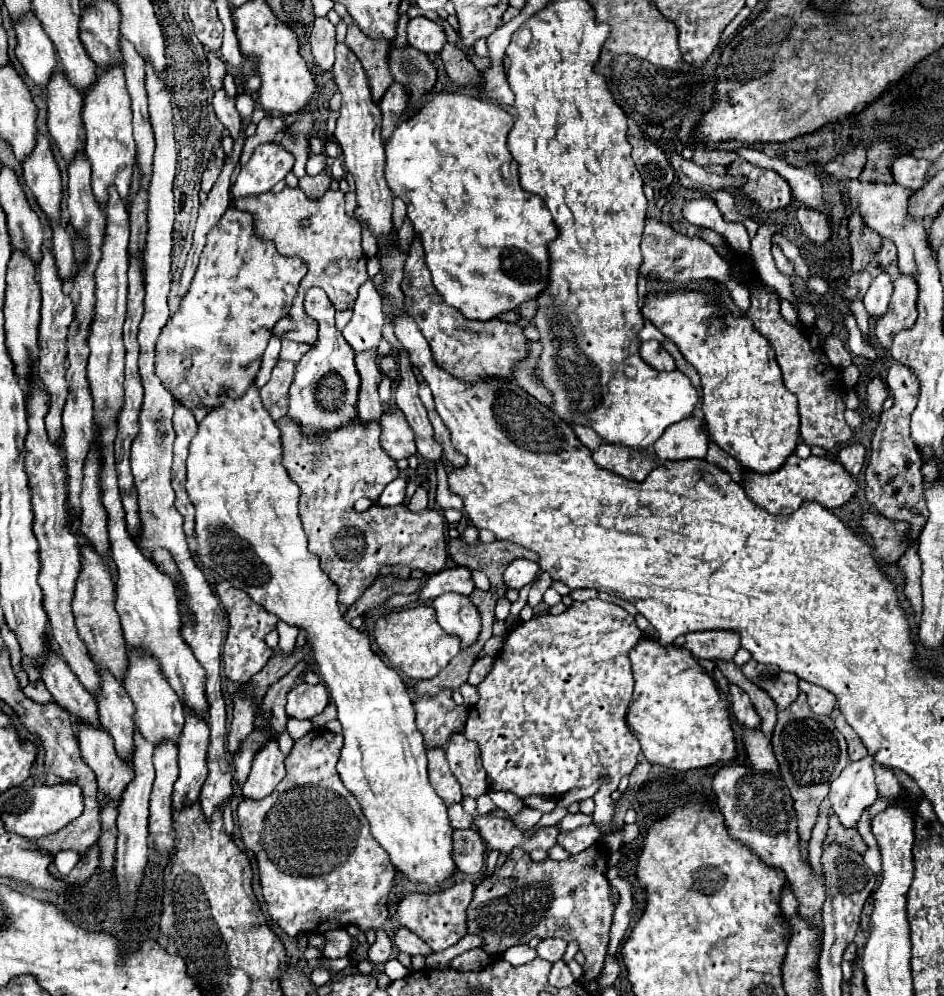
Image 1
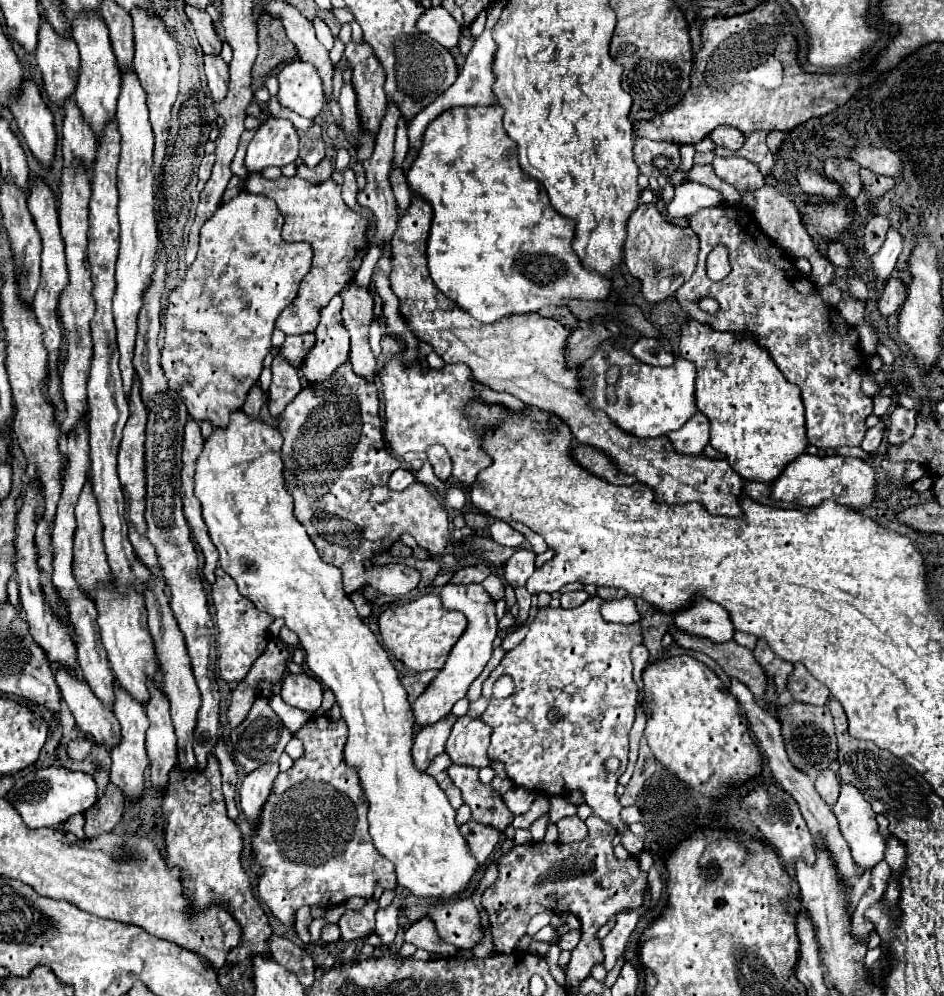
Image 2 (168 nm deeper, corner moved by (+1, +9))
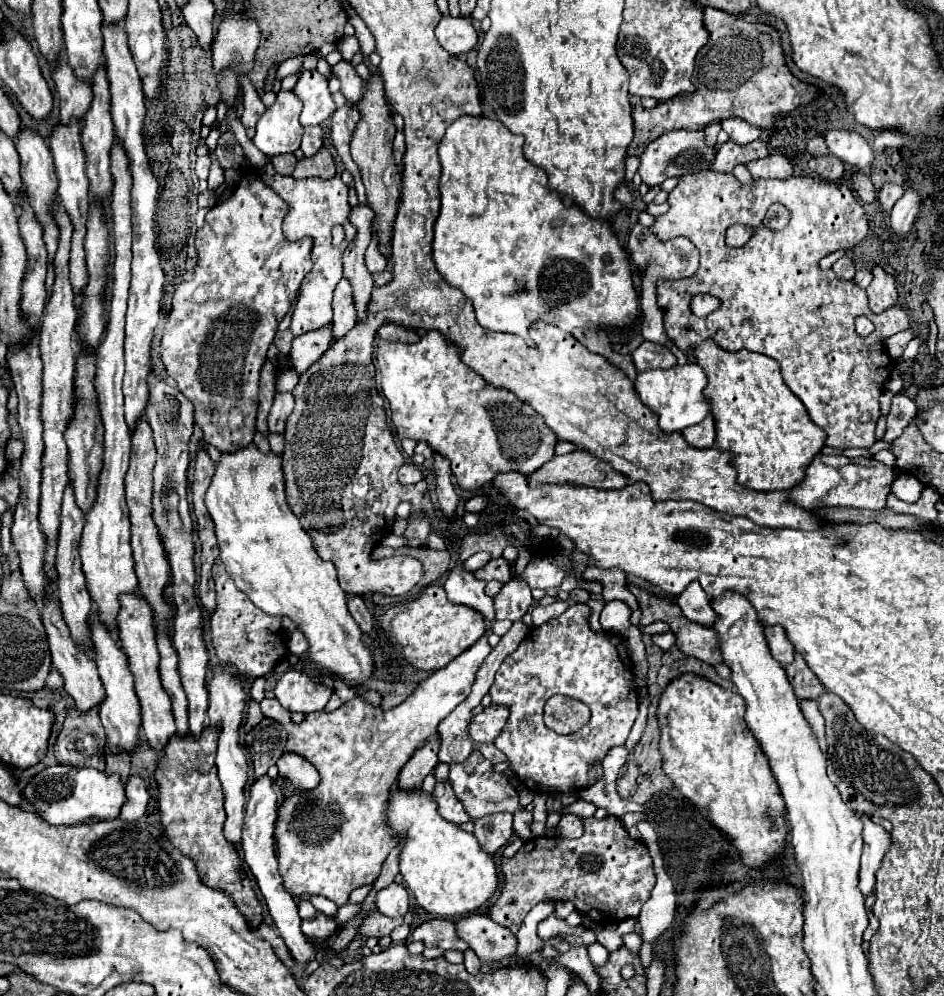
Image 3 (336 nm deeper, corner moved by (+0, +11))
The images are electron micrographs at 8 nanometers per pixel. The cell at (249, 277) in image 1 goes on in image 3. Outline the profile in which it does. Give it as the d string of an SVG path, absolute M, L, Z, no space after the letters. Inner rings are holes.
M244 173L232 195L214 205L208 213L206 213L206 223L202 229L198 229L198 235L196 235L196 251L198 251L198 265L194 269L194 279L192 281L184 281L176 287L176 293L174 293L174 299L172 299L172 311L170 311L170 317L166 321L166 327L164 327L164 337L162 337L162 363L168 371L168 375L176 381L176 387L182 391L184 397L188 397L194 405L194 419L196 419L196 425L200 425L200 429L204 431L204 441L208 445L214 445L220 453L232 453L242 449L242 447L248 447L254 439L254 433L256 433L256 411L258 411L258 383L260 383L260 369L266 361L266 351L268 351L268 345L272 343L274 335L276 335L276 329L278 329L278 323L282 321L282 317L288 313L290 309L290 303L294 301L296 293L298 293L298 287L302 283L302 279L308 275L308 271L312 269L312 261L310 261L310 251L312 251L312 239L310 237L304 237L296 243L288 241L284 235L282 235L282 219L284 215L288 213L288 205L286 201L272 189L264 183L264 179L258 175L258 173Z

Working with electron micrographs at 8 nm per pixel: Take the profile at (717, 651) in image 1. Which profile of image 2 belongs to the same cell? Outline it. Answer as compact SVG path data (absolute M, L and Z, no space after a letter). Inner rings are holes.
M695 601L687 613L679 613L679 617L675 617L675 627L693 637L705 637L713 643L731 641L735 633L727 609L711 601Z

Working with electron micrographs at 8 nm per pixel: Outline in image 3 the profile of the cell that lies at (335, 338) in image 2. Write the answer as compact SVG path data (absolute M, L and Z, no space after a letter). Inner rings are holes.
M342 279L334 291L334 321L332 321L332 329L336 339L340 335L346 335L348 329L352 329L358 321L356 317L356 307L352 301L352 285L348 279Z

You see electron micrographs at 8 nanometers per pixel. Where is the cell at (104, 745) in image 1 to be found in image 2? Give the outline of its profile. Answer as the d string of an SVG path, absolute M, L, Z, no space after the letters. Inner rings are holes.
M55 673L55 681L61 689L61 695L73 713L79 731L91 735L97 745L105 749L113 749L121 743L121 727L119 721L113 717L113 711L103 707L103 703L87 689L81 675L79 681L71 681L67 673Z

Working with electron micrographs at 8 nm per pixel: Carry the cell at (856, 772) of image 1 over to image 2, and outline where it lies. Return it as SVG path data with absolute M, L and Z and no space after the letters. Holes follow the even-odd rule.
M843 781L839 783L839 787L841 787L839 799L837 799L837 803L831 809L833 809L833 813L835 813L837 821L839 821L839 827L841 827L841 833L845 837L845 841L851 847L855 863L861 865L861 867L865 867L865 869L873 869L883 859L885 837L879 835L875 813L871 809L871 805L865 801L863 793L855 785L849 785L849 783L843 783Z

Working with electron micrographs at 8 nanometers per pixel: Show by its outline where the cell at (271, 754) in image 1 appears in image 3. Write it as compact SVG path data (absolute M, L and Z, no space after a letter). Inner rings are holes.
M268 775L260 777L252 787L250 787L250 797L248 797L248 807L246 807L246 817L244 817L244 835L242 835L242 849L244 849L244 859L252 871L252 875L256 877L256 883L264 895L264 901L268 905L268 911L274 919L276 929L280 931L292 959L300 961L300 963L310 963L312 959L316 959L316 941L306 939L302 929L300 929L300 917L298 917L298 909L294 903L294 897L284 889L282 877L278 873L278 861L276 861L276 851L274 851L274 823L276 823L276 789L270 781Z

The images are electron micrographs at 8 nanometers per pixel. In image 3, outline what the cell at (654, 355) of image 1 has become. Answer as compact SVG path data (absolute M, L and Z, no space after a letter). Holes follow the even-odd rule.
M644 341L634 353L632 353L636 369L650 371L650 369L670 369L676 365L676 357L670 353L668 347Z

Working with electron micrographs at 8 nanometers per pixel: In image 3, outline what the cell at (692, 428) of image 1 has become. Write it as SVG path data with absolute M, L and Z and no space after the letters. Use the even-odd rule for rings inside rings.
M708 415L704 423L698 423L696 427L688 427L688 431L682 431L684 439L698 449L708 449L716 441L716 429L714 429L714 417Z

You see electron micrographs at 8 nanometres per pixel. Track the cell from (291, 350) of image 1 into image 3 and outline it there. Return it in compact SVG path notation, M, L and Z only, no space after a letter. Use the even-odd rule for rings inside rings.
M332 325L304 333L300 337L294 337L292 353L290 353L294 369L298 373L304 373L312 363L316 363L330 349L332 341L334 341Z

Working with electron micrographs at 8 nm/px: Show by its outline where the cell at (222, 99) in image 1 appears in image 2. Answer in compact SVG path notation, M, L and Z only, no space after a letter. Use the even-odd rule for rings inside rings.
M205 55L205 75L207 85L211 89L213 101L219 103L227 97L227 81L229 81L229 65L221 57L207 57Z

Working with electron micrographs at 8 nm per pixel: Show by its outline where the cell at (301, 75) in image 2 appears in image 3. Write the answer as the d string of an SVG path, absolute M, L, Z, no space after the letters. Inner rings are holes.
M304 71L294 91L304 101L304 109L300 115L300 123L304 127L320 125L336 111L332 93L328 89L328 79L318 71Z

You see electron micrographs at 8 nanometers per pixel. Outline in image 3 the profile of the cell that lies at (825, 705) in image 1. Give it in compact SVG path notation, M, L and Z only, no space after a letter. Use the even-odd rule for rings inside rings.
M800 653L794 655L794 661L786 667L786 673L788 673L788 679L790 679L790 683L794 687L794 693L796 693L796 697L800 701L802 699L818 699L824 693L822 683L806 667L806 663L804 663Z

